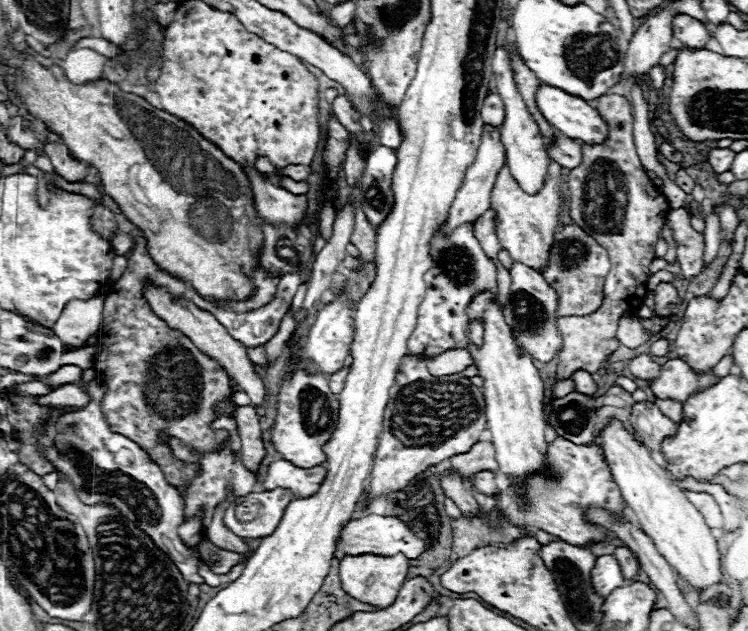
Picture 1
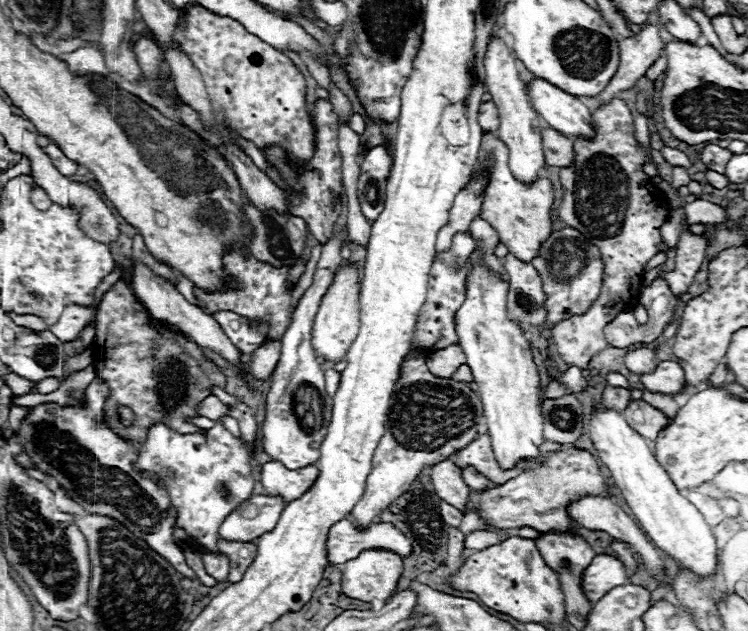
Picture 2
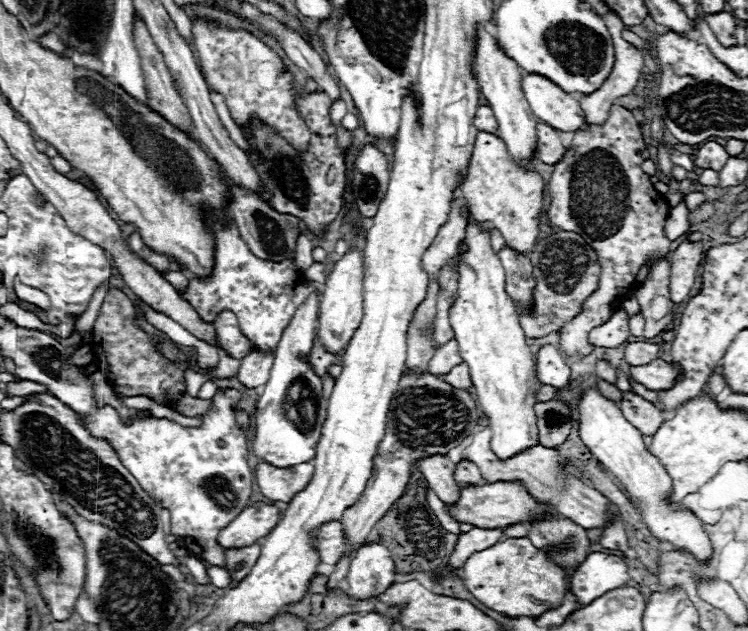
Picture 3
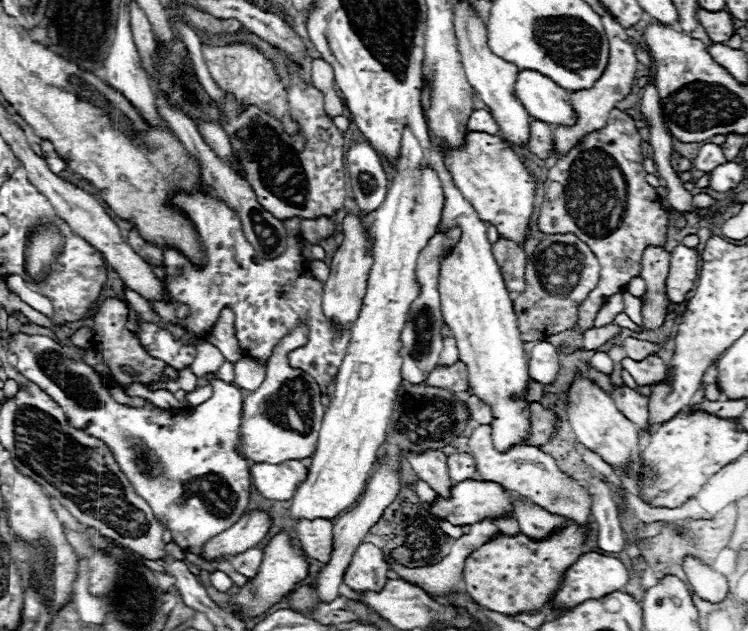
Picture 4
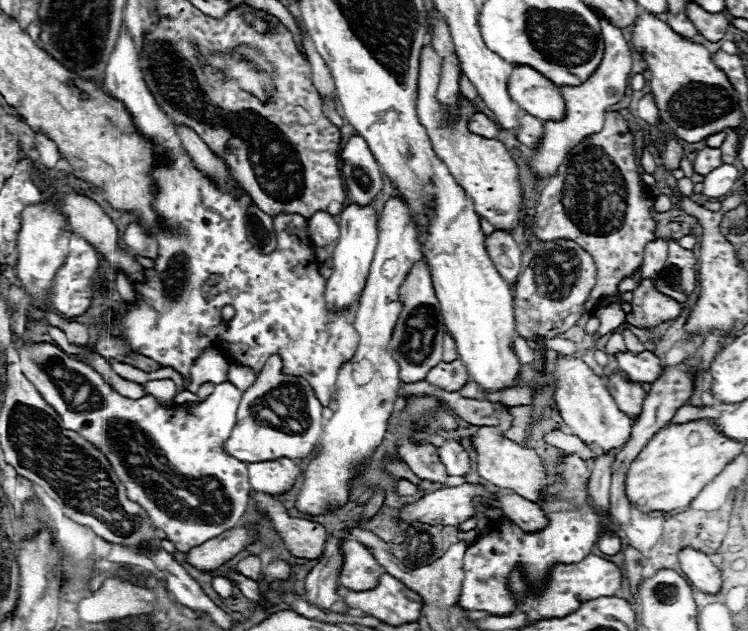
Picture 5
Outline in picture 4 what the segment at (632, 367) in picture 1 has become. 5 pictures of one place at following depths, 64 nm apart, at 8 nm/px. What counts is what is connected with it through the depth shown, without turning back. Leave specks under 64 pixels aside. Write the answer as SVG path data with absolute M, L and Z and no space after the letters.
M626 338L626 340L624 340L626 356L628 356L628 358L632 358L632 360L636 360L636 362L644 360L644 358L646 358L646 356L650 356L650 354L656 354L662 346L663 344L640 342L640 340L636 340L636 338Z

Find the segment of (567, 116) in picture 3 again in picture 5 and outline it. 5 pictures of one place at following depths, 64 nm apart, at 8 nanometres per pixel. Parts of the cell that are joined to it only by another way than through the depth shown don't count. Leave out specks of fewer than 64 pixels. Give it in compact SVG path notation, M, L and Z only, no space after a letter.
M530 66L514 68L508 82L508 94L522 110L544 122L562 120L566 116L566 104L560 88Z

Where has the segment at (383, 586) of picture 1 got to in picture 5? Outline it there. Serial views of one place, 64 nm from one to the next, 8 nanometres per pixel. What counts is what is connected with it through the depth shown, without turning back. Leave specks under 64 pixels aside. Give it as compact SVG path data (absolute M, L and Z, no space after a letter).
M356 540L344 542L344 566L340 572L340 584L360 592L360 590L372 590L378 586L380 570L384 570L374 554L362 546Z

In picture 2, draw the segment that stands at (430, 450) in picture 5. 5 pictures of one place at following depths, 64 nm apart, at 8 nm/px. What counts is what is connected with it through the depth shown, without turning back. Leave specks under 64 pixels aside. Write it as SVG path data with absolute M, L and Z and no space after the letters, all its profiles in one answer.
M450 460L432 466L432 484L436 494L458 510L464 510L470 498L470 486L460 478L460 468Z

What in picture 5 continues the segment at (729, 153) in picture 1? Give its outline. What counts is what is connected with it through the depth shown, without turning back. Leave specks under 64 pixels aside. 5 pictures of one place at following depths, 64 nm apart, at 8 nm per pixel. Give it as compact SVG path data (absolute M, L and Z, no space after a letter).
M704 146L704 148L696 154L692 166L694 166L694 172L706 176L706 174L710 174L710 172L712 172L716 166L720 166L720 164L722 164L722 152L720 152L720 148Z

